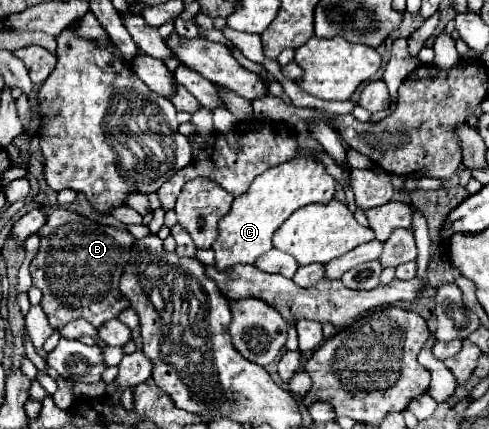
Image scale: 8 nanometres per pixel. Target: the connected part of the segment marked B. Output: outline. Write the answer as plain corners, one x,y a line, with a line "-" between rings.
58,205
40,209
46,213
46,223
38,231
40,251
30,263
32,283
44,295
40,307
52,329
62,329
74,319
86,319
100,329
130,307
128,299
120,295
118,283
136,239
128,231
98,225

